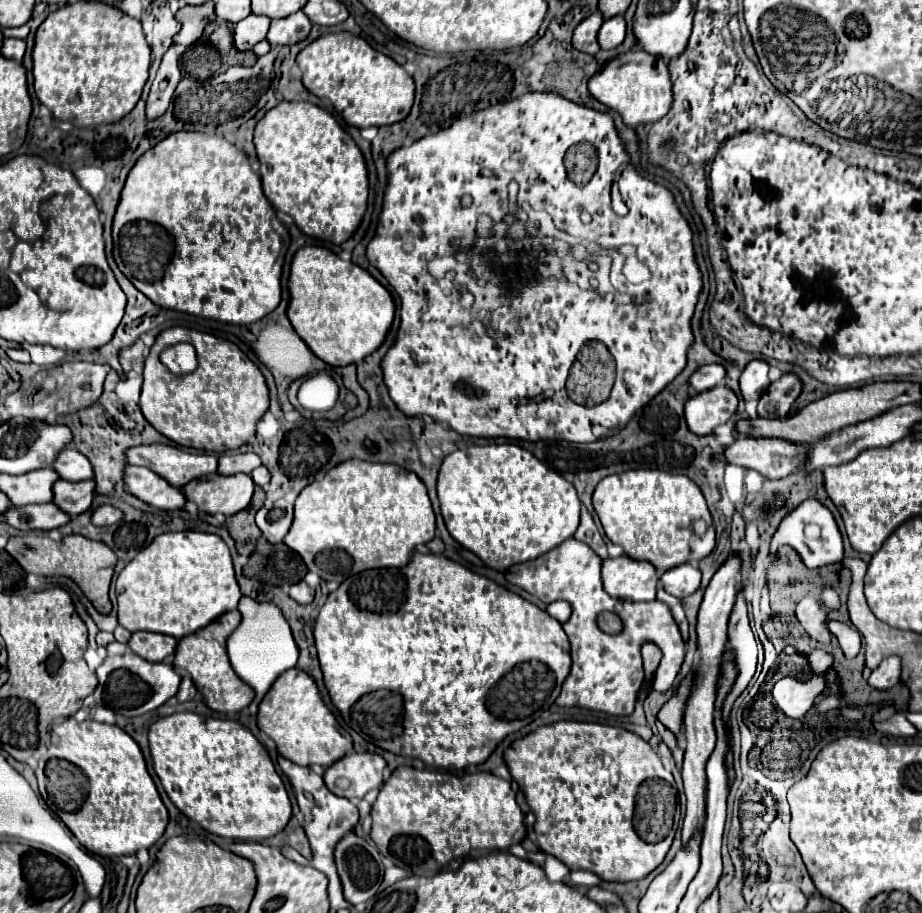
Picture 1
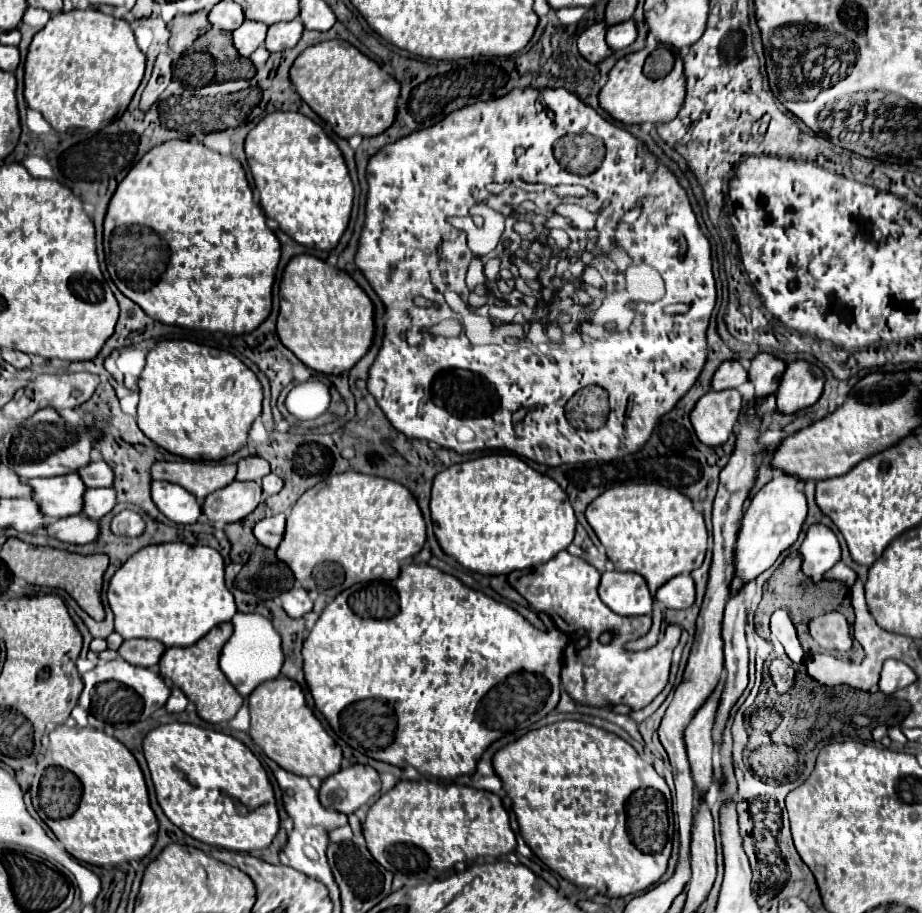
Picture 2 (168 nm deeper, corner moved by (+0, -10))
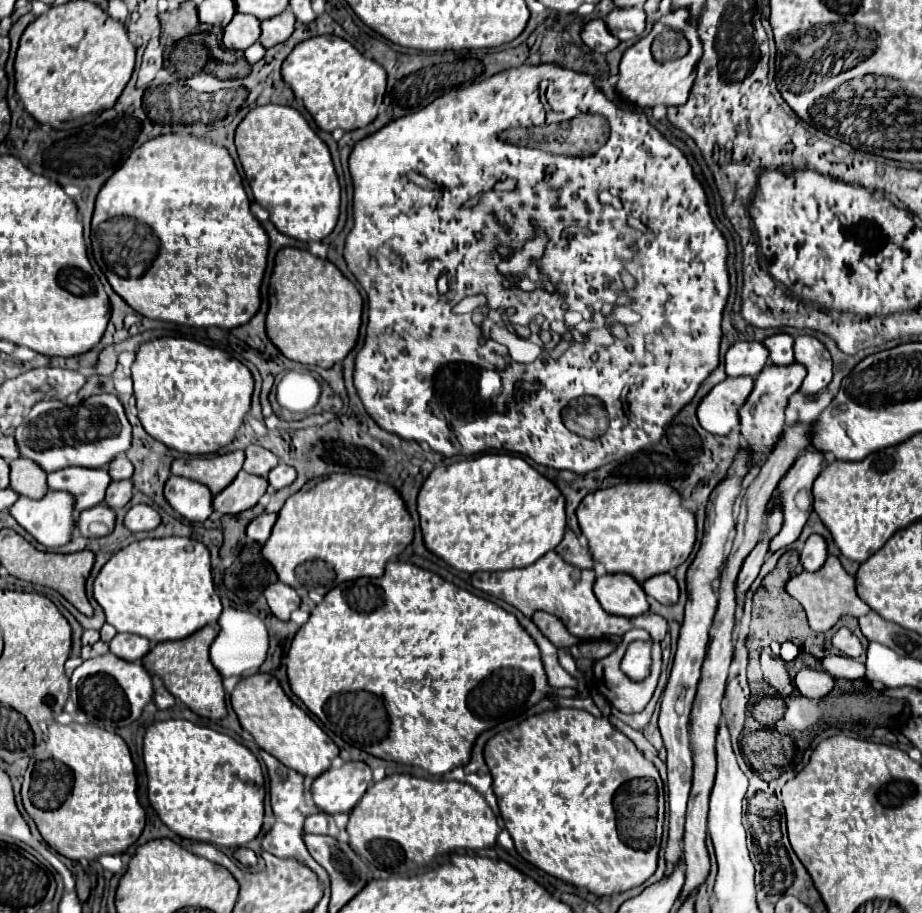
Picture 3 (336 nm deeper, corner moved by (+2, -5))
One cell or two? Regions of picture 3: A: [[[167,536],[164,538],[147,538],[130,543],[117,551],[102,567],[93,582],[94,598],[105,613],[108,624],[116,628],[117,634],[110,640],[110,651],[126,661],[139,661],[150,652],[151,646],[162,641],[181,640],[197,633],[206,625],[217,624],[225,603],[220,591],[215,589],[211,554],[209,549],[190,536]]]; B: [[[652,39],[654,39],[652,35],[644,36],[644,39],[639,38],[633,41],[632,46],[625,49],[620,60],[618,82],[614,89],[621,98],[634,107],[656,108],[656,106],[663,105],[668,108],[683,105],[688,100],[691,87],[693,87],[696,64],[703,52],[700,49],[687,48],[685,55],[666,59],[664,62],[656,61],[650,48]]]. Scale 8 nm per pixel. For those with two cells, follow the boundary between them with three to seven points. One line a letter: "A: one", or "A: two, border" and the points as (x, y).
A: two, border (117, 633), (133, 633), (144, 636), (152, 644)
B: one

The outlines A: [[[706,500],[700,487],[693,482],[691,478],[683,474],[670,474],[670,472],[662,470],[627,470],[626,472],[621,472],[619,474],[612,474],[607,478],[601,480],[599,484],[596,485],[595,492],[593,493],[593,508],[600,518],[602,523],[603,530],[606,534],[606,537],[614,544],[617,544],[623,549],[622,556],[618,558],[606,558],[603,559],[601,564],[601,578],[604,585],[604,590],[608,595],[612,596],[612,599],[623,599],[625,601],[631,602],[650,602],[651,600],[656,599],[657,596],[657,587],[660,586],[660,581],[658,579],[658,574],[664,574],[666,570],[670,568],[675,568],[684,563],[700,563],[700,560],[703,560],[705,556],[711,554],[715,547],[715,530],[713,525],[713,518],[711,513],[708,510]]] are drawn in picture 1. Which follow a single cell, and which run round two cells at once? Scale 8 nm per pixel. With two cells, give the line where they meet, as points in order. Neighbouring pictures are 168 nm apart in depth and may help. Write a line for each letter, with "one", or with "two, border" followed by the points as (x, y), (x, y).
A: two, border (626, 555), (636, 559), (647, 560), (658, 573)

